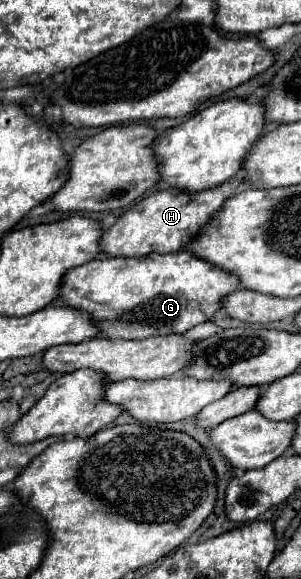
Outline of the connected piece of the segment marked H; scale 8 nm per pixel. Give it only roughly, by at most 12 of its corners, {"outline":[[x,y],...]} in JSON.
{"outline":[[242,181],[158,191],[100,237],[108,257],[178,251]]}

